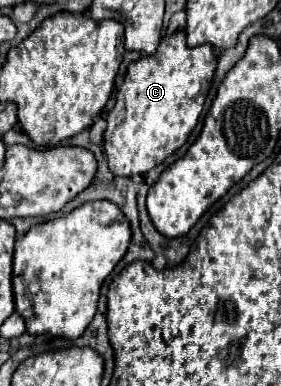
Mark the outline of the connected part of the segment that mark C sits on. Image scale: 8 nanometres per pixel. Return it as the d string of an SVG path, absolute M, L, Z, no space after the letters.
M177 30L173 34L167 34L161 38L161 44L155 54L141 56L139 60L131 62L127 68L127 76L117 92L115 108L107 114L107 130L105 130L105 156L109 170L117 176L137 176L145 174L151 168L159 166L167 156L171 156L175 150L179 150L191 130L197 126L197 120L203 110L203 102L207 98L213 74L217 68L217 58L213 54L213 48L209 44L203 46L187 46L185 30Z

